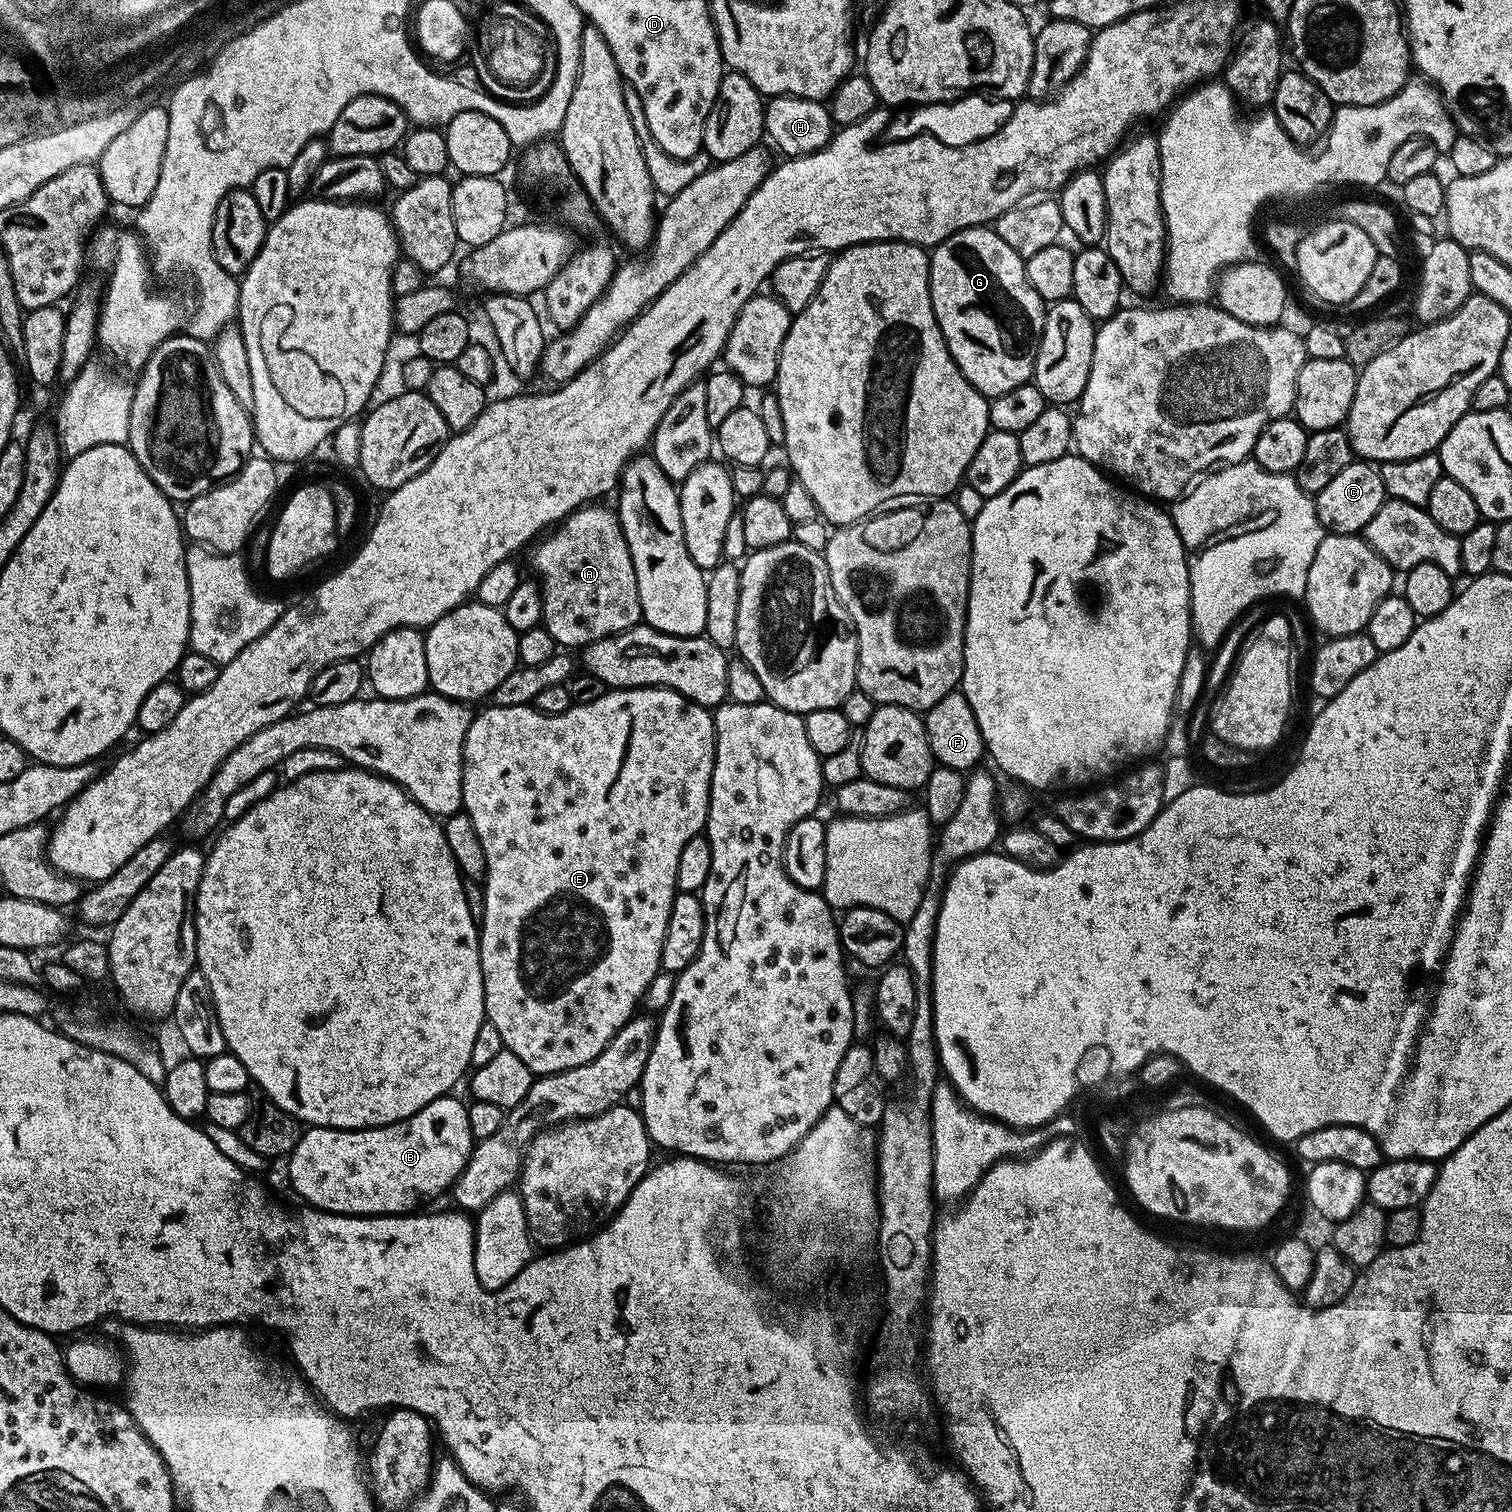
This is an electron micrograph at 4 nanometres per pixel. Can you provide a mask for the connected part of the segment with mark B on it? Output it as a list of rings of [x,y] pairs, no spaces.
[[[449,1094],[430,1102],[430,1106],[422,1106],[418,1114],[406,1118],[402,1122],[394,1122],[390,1126],[381,1128],[359,1128],[358,1130],[346,1130],[345,1128],[313,1128],[301,1131],[298,1146],[286,1158],[288,1164],[288,1180],[292,1183],[292,1188],[304,1199],[305,1205],[311,1206],[321,1212],[337,1212],[343,1216],[402,1216],[412,1214],[417,1211],[419,1204],[424,1204],[427,1200],[432,1200],[435,1196],[440,1196],[449,1191],[456,1179],[462,1174],[466,1162],[470,1158],[474,1141],[470,1134],[470,1118],[468,1117],[468,1104],[460,1101],[456,1094]]]

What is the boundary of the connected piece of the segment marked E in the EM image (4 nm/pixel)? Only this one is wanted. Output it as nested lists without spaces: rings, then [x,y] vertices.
[[[614,688],[606,690],[602,698],[594,698],[594,702],[573,704],[570,710],[562,714],[542,714],[531,704],[522,706],[488,706],[485,712],[477,711],[470,722],[470,730],[466,730],[464,739],[464,769],[462,770],[462,798],[464,799],[463,811],[468,813],[470,822],[474,822],[474,830],[478,830],[478,842],[482,842],[482,854],[486,854],[486,874],[482,881],[485,894],[485,918],[478,924],[480,933],[480,965],[482,966],[482,982],[484,983],[484,1015],[487,1023],[493,1024],[502,1037],[504,1047],[508,1048],[522,1062],[526,1062],[528,1069],[536,1076],[549,1076],[562,1070],[574,1070],[574,1066],[586,1066],[626,1026],[634,1013],[641,1007],[646,990],[650,982],[662,970],[662,942],[666,938],[666,922],[670,922],[670,906],[674,906],[674,898],[678,891],[676,879],[678,878],[678,857],[690,838],[701,835],[708,823],[708,807],[710,806],[710,782],[714,774],[714,758],[716,757],[716,721],[709,709],[695,704],[682,694],[669,688]]]

